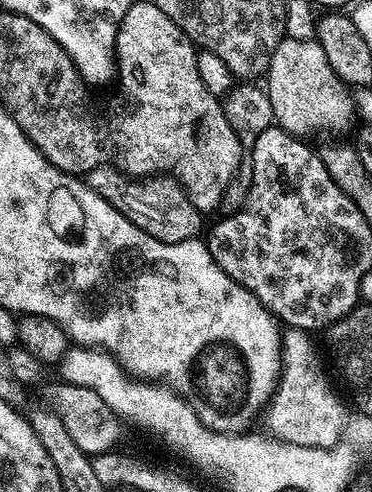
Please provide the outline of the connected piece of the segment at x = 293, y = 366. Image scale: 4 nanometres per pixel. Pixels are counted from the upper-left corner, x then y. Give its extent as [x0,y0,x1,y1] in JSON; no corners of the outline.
[266,328,344,449]

